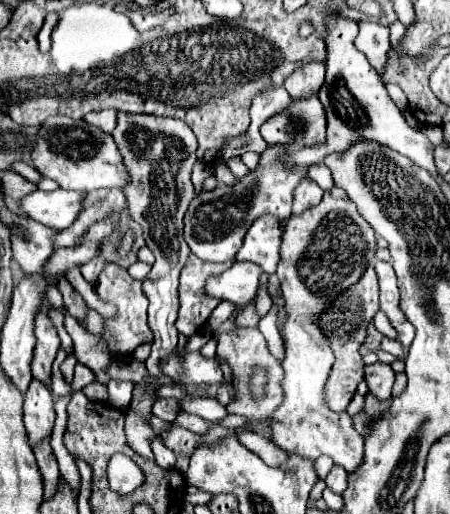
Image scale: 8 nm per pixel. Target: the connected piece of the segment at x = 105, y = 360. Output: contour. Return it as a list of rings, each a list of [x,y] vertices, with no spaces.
[[[64,309],[64,329],[68,331],[68,335],[74,341],[76,359],[94,371],[98,383],[108,385],[110,377],[106,375],[105,369],[112,362],[112,358],[106,347],[106,341],[88,333],[74,317],[70,317],[66,313],[66,309]]]

